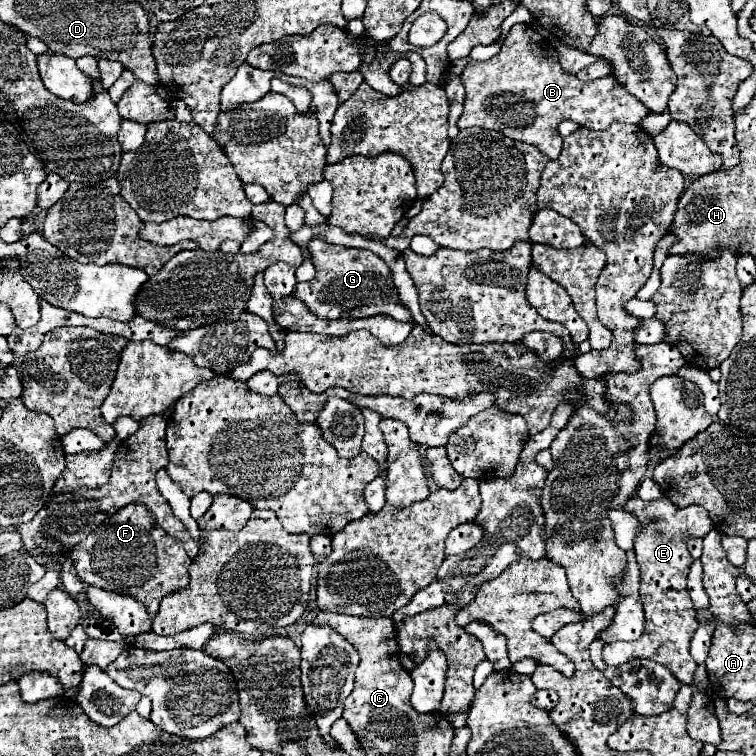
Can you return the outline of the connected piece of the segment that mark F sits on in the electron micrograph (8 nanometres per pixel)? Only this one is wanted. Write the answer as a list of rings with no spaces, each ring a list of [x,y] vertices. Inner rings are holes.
[[[130,503],[116,511],[68,555],[74,561],[74,569],[80,581],[104,591],[134,597],[146,605],[150,619],[156,617],[160,601],[166,595],[186,589],[190,583],[188,567],[192,559],[186,555],[180,541],[164,533],[156,525],[152,513],[140,503]]]

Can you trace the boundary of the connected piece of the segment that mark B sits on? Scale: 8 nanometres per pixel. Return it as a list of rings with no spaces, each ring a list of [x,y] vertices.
[[[514,25],[500,53],[488,61],[470,59],[460,79],[466,87],[464,111],[458,119],[460,129],[494,129],[538,147],[550,159],[560,155],[562,137],[558,123],[564,119],[572,119],[586,129],[608,129],[614,123],[638,125],[648,115],[648,109],[620,87],[614,77],[580,81],[576,75],[566,73],[558,63],[556,49],[540,39],[530,25]]]

